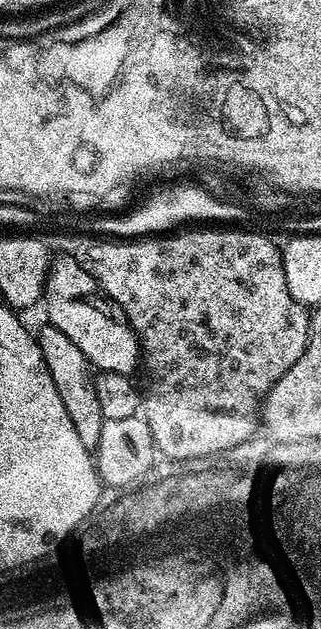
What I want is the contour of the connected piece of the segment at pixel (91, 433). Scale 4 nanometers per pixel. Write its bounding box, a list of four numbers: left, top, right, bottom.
[37,324,104,451]

